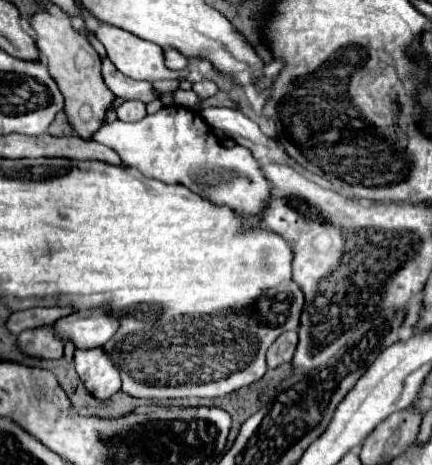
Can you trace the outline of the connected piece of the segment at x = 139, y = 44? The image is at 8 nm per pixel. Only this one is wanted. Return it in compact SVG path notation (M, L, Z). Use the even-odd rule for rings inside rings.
M101 24L101 26L97 28L95 36L97 36L97 40L107 48L107 56L109 56L109 60L117 66L117 70L123 72L123 74L127 74L127 76L133 78L133 80L155 82L155 80L173 80L173 78L175 78L175 80L189 80L189 82L193 84L193 82L199 82L199 80L203 78L203 74L201 74L199 68L195 66L197 60L191 60L191 66L189 66L187 70L179 70L179 72L169 70L169 68L165 66L163 50L161 50L157 44L147 42L147 40L141 40L141 38L137 38L137 36L133 36L133 34L125 32L125 30L121 30L121 28L115 28L115 26L109 26L109 24Z

